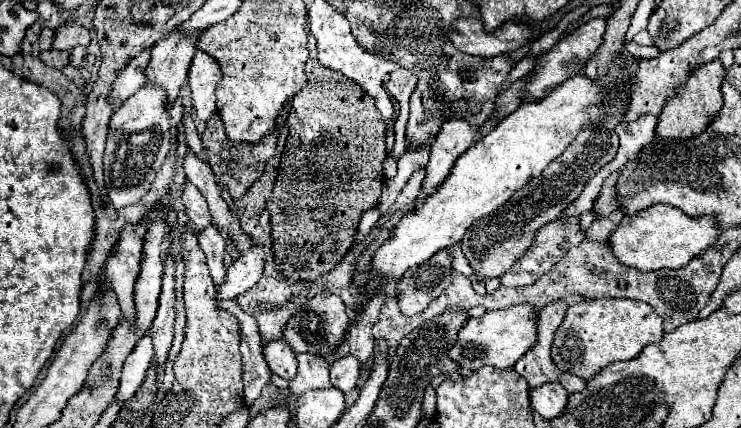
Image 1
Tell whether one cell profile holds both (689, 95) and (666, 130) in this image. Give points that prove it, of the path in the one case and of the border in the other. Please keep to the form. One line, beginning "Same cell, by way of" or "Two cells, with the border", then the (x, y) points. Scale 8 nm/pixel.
Same cell, by way of (679, 126)

